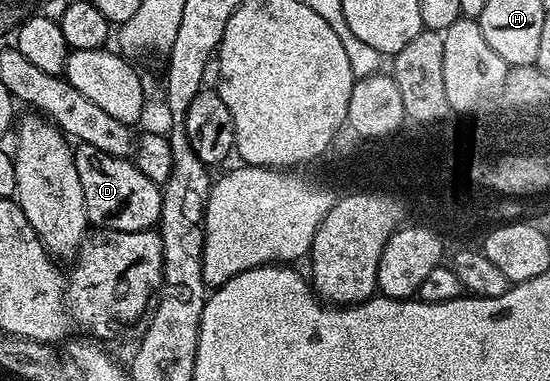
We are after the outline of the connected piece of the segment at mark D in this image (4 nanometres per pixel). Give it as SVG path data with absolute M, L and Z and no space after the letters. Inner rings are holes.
M79 143L74 148L73 154L77 165L77 177L81 177L81 193L85 197L88 224L95 226L96 223L99 226L96 228L103 231L120 231L121 233L146 231L158 224L163 195L160 184L145 177L145 173L141 173L141 169L137 169L130 158L119 159L116 155L105 153L88 143Z

